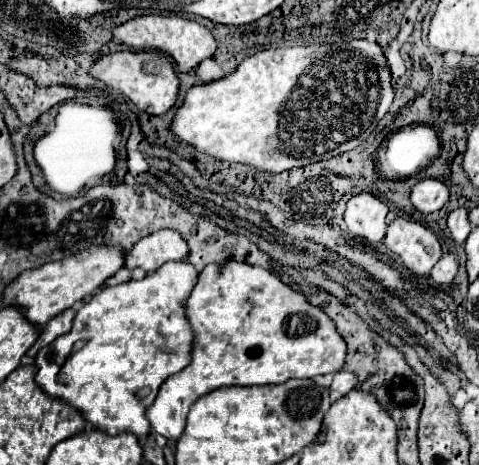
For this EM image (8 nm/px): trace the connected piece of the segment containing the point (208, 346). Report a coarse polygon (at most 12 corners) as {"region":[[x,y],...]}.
{"region":[[207,265],[193,359],[147,411],[179,439],[225,385],[337,373],[333,319],[263,267]]}

